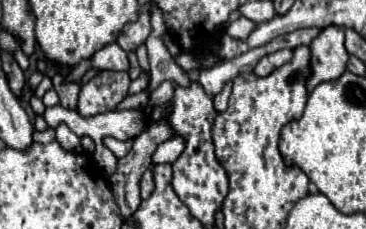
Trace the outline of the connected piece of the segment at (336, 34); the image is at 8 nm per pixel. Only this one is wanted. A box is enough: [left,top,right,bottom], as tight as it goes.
[306,26,348,92]

